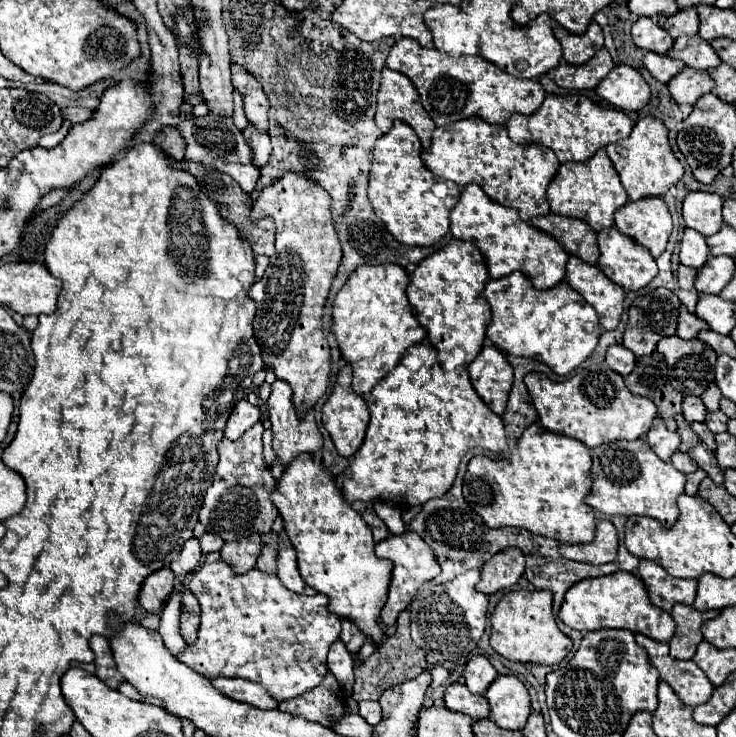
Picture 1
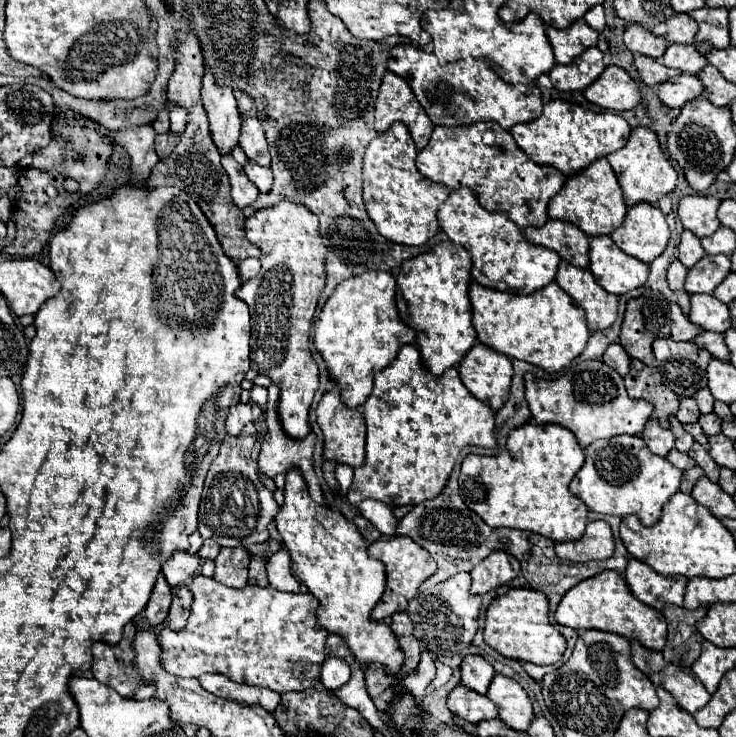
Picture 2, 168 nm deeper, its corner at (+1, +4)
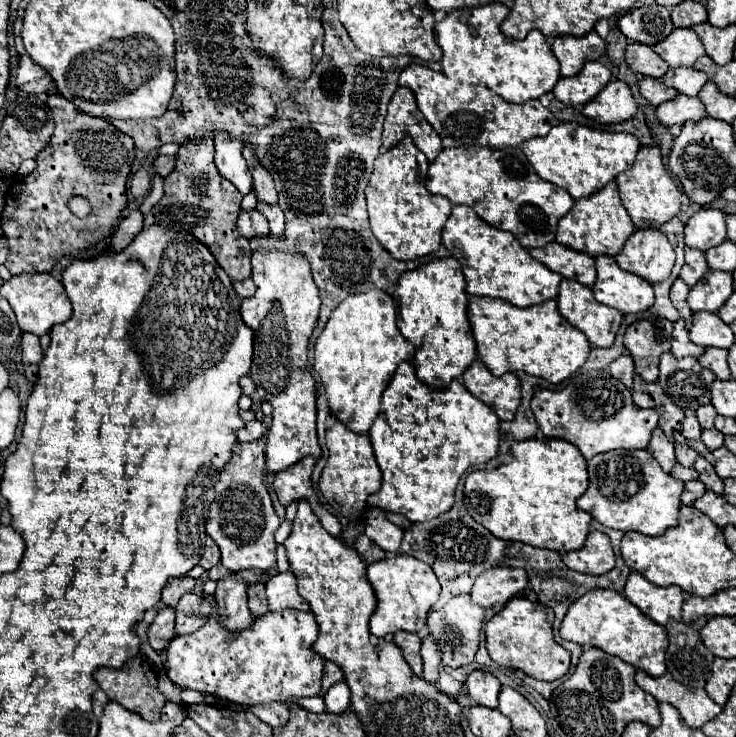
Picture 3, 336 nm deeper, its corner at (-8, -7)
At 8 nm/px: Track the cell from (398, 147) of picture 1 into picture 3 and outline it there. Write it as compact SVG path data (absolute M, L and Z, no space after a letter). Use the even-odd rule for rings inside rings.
M402 138L394 148L384 150L374 164L374 172L368 180L366 186L366 202L368 202L368 216L370 216L370 228L372 234L378 238L378 242L386 248L386 252L390 252L392 258L396 260L414 260L426 254L432 254L440 248L440 232L444 228L446 218L450 216L452 204L450 200L446 200L444 196L434 196L426 190L424 180L426 180L426 172L428 172L430 162L426 160L426 156L414 146L414 142L410 138Z

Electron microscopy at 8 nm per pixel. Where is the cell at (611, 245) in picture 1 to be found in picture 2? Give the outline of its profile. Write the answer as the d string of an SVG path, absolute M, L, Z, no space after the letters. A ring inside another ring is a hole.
M609 235L591 237L591 265L595 281L613 295L629 293L641 287L649 277L649 265L625 255Z

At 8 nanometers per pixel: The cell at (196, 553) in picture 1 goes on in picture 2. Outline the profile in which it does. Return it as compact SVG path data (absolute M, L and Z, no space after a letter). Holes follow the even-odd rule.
M175 551L173 557L163 565L161 573L165 575L171 587L183 585L199 567L199 555L191 555L187 551Z

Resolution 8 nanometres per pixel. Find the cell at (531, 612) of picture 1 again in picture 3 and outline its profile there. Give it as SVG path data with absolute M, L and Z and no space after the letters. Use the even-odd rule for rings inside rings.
M512 598L498 614L494 614L486 622L484 634L490 658L500 666L522 670L524 674L536 680L552 682L562 678L570 668L570 652L554 642L552 620L552 608L546 608L538 602L530 602L528 598Z

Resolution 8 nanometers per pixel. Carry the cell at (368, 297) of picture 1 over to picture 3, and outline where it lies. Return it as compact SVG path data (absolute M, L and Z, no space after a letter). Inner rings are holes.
M368 290L336 306L314 346L314 370L324 384L330 414L356 434L366 434L380 414L380 396L400 362L414 356L414 346L398 332L392 296Z

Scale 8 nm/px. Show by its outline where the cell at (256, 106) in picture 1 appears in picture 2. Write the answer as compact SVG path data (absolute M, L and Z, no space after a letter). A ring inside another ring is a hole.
M235 89L233 93L237 97L237 105L239 105L241 121L243 121L239 145L243 147L245 155L249 159L253 159L259 165L269 165L271 157L269 157L269 151L267 151L267 137L265 137L265 133L261 129L261 121L257 117L255 101L253 101L253 97L249 93L245 93L241 89Z

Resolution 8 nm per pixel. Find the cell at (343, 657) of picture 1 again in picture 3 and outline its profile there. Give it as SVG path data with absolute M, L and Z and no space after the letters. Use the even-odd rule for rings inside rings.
M346 682L334 684L334 688L330 688L330 692L324 696L324 704L326 714L344 714L350 708L350 690Z

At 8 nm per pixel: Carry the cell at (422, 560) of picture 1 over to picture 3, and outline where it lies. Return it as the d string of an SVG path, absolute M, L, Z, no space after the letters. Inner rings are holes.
M396 554L392 558L384 558L382 562L370 564L366 576L376 594L376 610L370 616L370 634L384 638L386 634L394 634L398 630L420 632L424 628L428 610L440 596L438 578L434 576L432 568L428 568L428 564L422 564L414 556Z

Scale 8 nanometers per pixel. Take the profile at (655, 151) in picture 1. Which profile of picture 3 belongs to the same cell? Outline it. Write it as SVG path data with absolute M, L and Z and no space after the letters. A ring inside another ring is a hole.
M642 146L636 154L634 166L616 178L618 192L624 208L628 210L636 228L662 228L668 220L672 220L680 210L682 192L676 188L668 170L662 164L660 150L656 146Z

